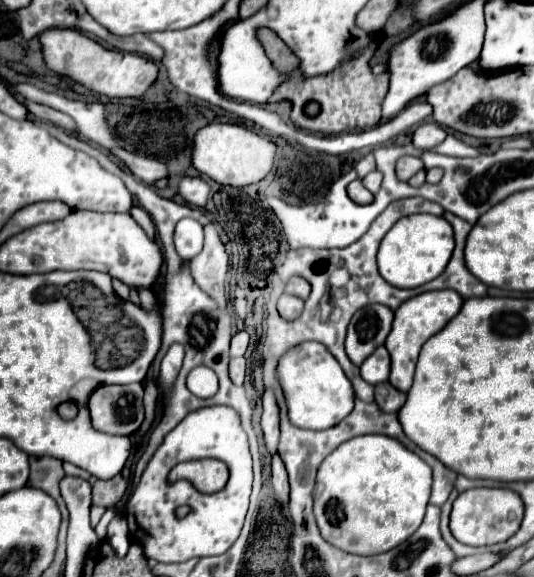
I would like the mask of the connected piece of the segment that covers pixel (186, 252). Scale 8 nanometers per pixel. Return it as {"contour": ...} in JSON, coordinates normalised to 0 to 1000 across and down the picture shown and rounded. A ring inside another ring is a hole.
{"contour":[[[343,378],[328,395],[328,433],[335,447],[358,451],[380,433],[380,392],[361,378]]]}

